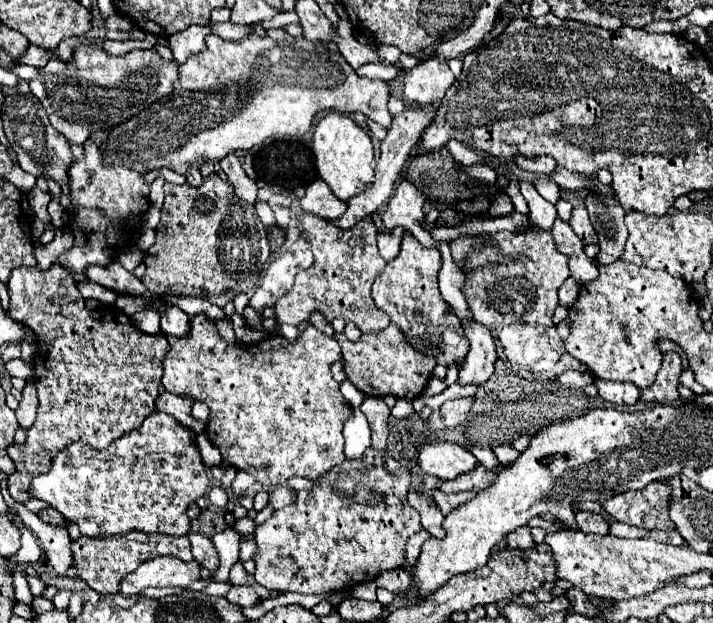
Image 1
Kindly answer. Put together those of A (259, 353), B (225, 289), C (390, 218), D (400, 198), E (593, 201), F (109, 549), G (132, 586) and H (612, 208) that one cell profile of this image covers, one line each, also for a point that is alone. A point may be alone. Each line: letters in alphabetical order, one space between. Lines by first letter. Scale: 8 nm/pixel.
A
B
C D
E H
F
G

